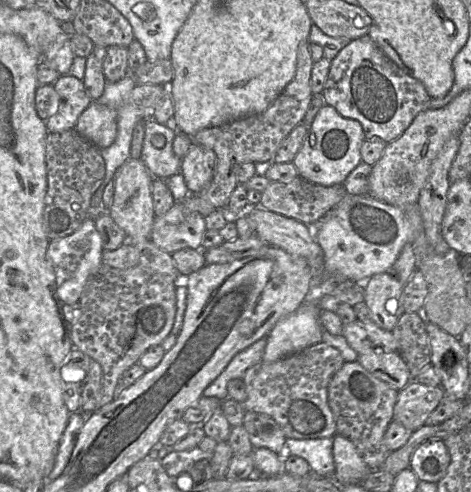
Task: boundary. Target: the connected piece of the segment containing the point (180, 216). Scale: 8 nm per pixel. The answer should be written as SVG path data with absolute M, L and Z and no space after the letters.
M175 201L171 209L155 217L150 240L161 250L173 254L183 248L201 249L205 217L190 211L181 201Z

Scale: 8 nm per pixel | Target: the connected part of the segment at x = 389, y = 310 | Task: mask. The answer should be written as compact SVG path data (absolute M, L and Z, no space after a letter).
M392 271L373 275L364 282L364 302L370 310L371 320L380 328L392 331L405 312L403 288Z

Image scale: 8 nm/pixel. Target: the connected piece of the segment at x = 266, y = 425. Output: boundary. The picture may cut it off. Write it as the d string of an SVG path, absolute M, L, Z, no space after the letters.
M244 411L243 426L249 434L254 449L264 447L277 454L284 454L287 437L281 427L270 416Z

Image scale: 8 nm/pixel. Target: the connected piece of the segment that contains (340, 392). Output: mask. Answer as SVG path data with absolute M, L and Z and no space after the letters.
M345 362L333 375L328 385L328 405L336 423L336 434L349 439L371 470L379 470L390 454L382 440L393 420L398 392L386 382L376 378L362 365Z

